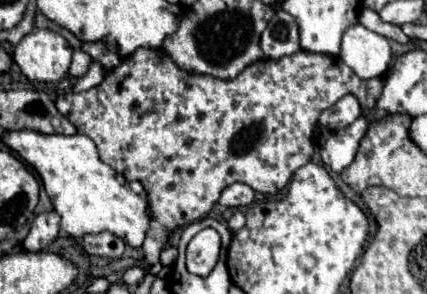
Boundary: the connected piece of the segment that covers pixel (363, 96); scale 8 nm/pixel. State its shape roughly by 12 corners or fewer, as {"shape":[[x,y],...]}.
{"shape":[[137,48],[55,106],[147,188],[145,264],[225,186],[281,190],[383,78],[299,50],[231,80]]}

